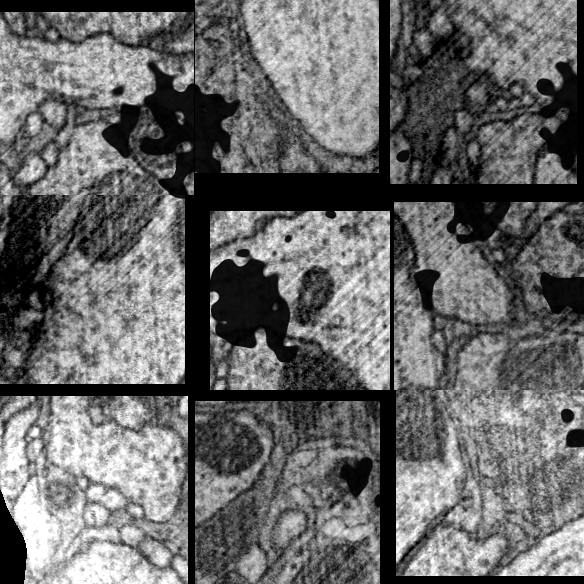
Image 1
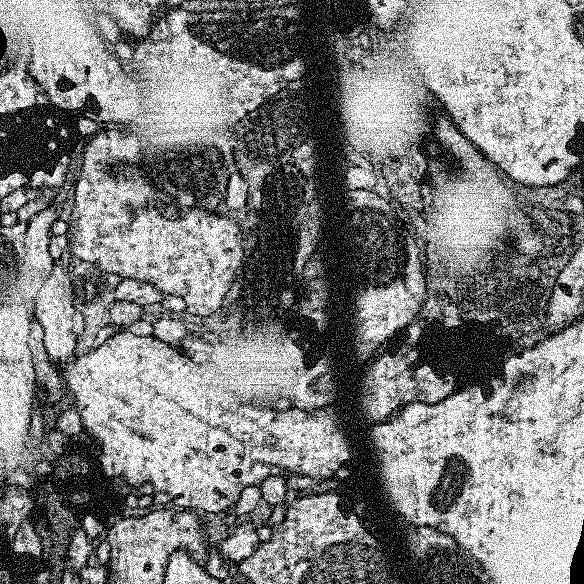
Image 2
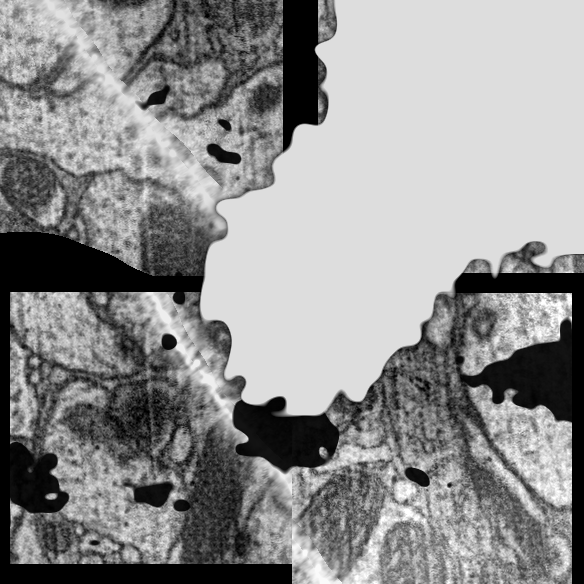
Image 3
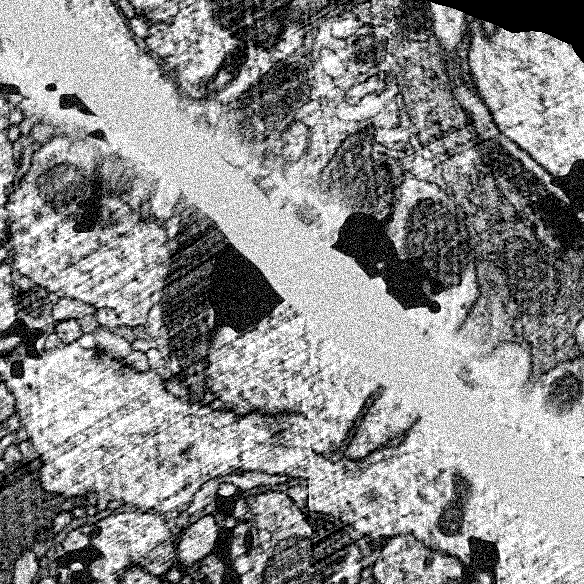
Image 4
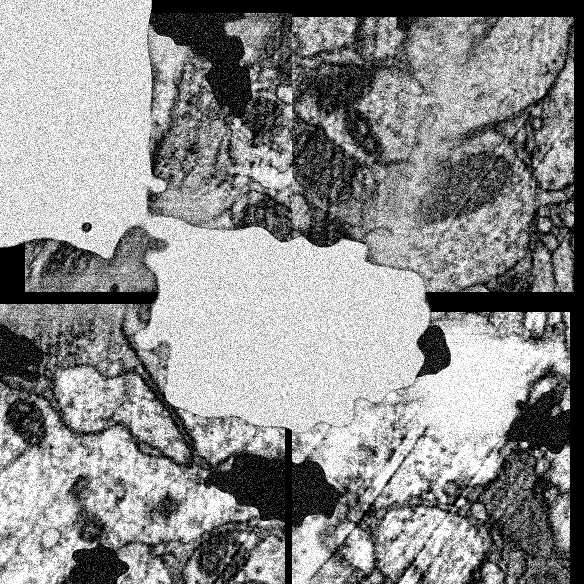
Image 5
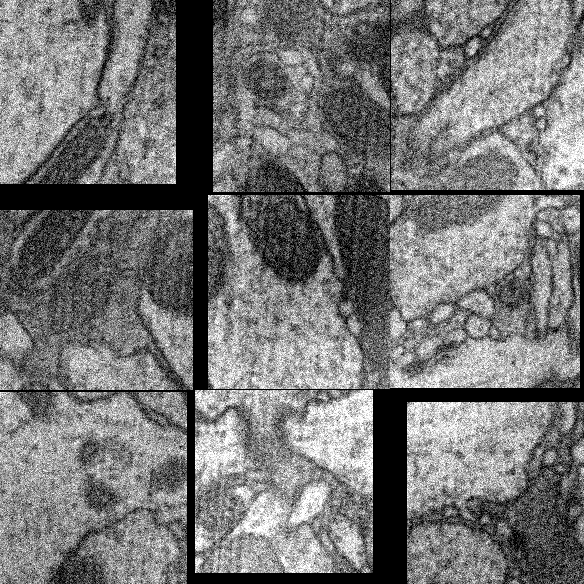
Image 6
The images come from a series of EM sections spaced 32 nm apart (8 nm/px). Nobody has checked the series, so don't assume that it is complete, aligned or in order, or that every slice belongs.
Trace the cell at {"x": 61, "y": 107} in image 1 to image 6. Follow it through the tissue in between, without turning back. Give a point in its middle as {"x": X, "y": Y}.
{"x": 310, "y": 507}

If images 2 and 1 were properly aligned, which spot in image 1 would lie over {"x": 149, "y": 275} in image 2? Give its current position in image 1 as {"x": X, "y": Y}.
{"x": 111, "y": 482}

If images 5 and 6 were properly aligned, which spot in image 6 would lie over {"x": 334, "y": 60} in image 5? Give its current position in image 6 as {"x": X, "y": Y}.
{"x": 370, "y": 17}

